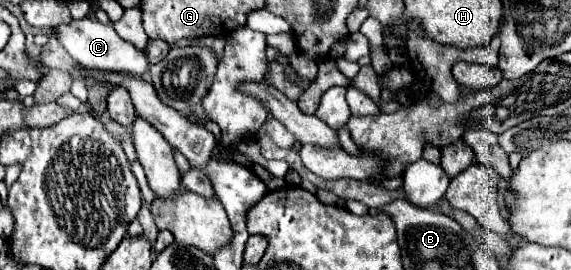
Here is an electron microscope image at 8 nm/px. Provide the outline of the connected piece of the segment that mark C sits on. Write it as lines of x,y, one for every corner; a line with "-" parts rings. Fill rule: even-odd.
81,18
51,28
51,34
79,62
81,68
99,70
99,72
129,72
129,74
145,74
149,70
149,62
145,54
139,52
133,44
121,40
113,30
113,24
101,24
99,20

